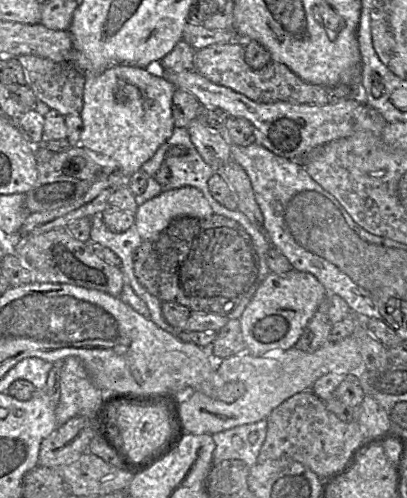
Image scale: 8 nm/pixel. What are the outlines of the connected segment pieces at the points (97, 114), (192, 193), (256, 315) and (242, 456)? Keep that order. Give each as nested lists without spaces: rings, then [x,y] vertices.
[[[120,64],[99,74],[86,74],[79,144],[103,155],[99,159],[105,161],[107,167],[116,167],[133,175],[173,133],[172,98],[175,90],[160,65],[157,65],[156,73]]]
[[[185,186],[161,192],[139,205],[135,211],[135,226],[143,240],[158,236],[180,216],[206,219],[213,210],[197,188]]]
[[[295,269],[284,274],[270,272],[238,319],[246,352],[261,357],[295,347],[310,319],[329,295],[319,280],[310,273]]]
[[[262,419],[213,434],[213,465],[224,460],[242,460],[249,467],[256,465],[266,430],[267,420]]]

